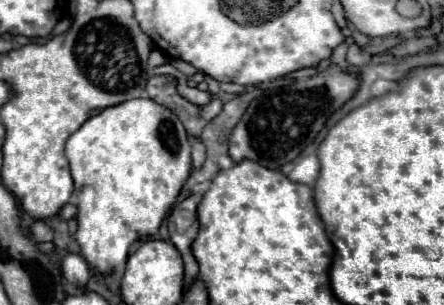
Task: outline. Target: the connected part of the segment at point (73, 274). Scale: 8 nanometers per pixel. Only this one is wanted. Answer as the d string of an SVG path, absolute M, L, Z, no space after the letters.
M67 254L61 260L61 268L63 268L63 276L69 282L73 282L77 286L85 286L87 284L87 280L89 280L89 266L83 260L83 256L79 256L79 254Z

